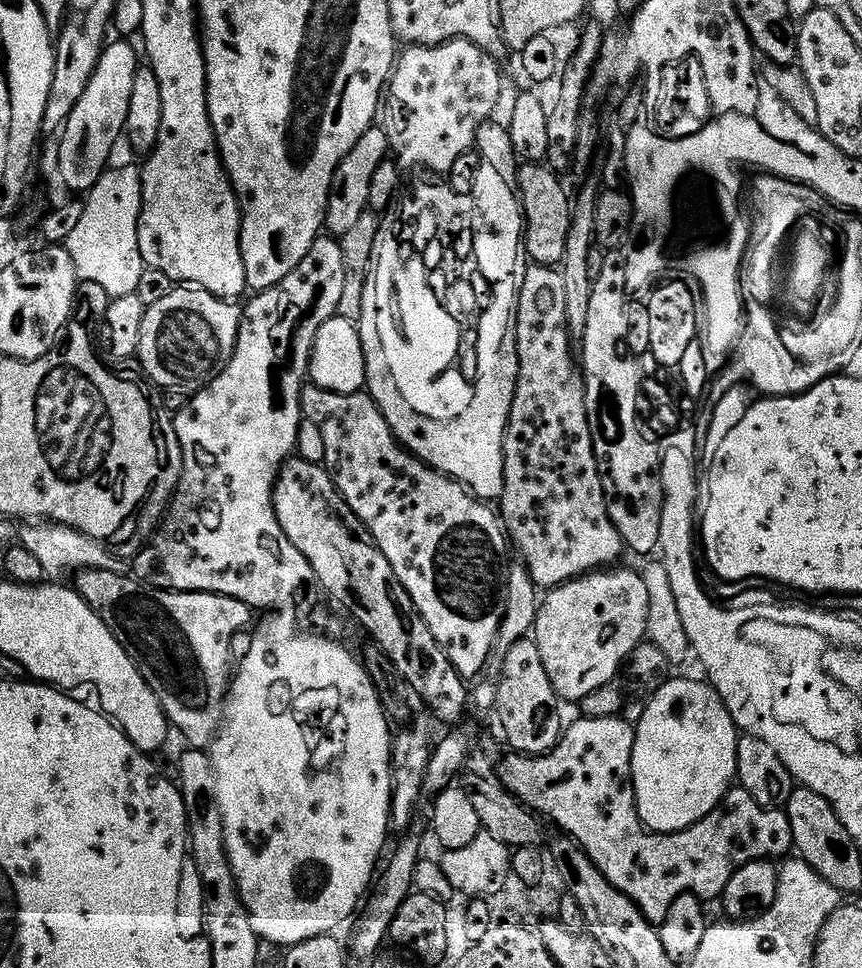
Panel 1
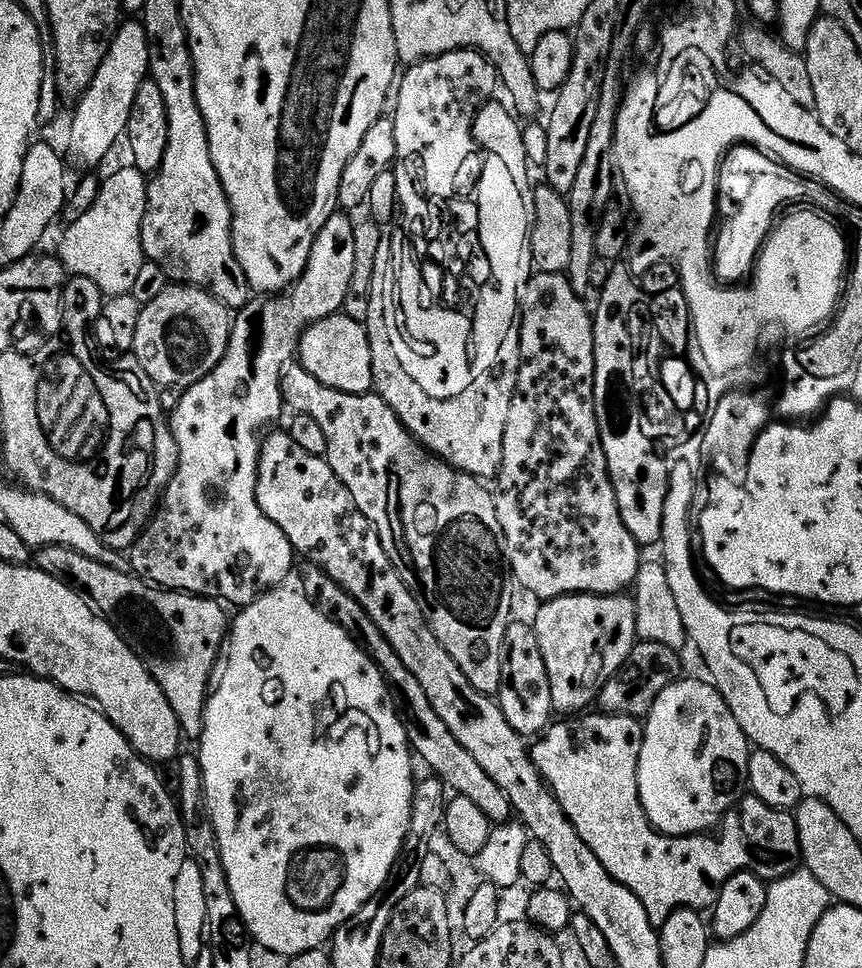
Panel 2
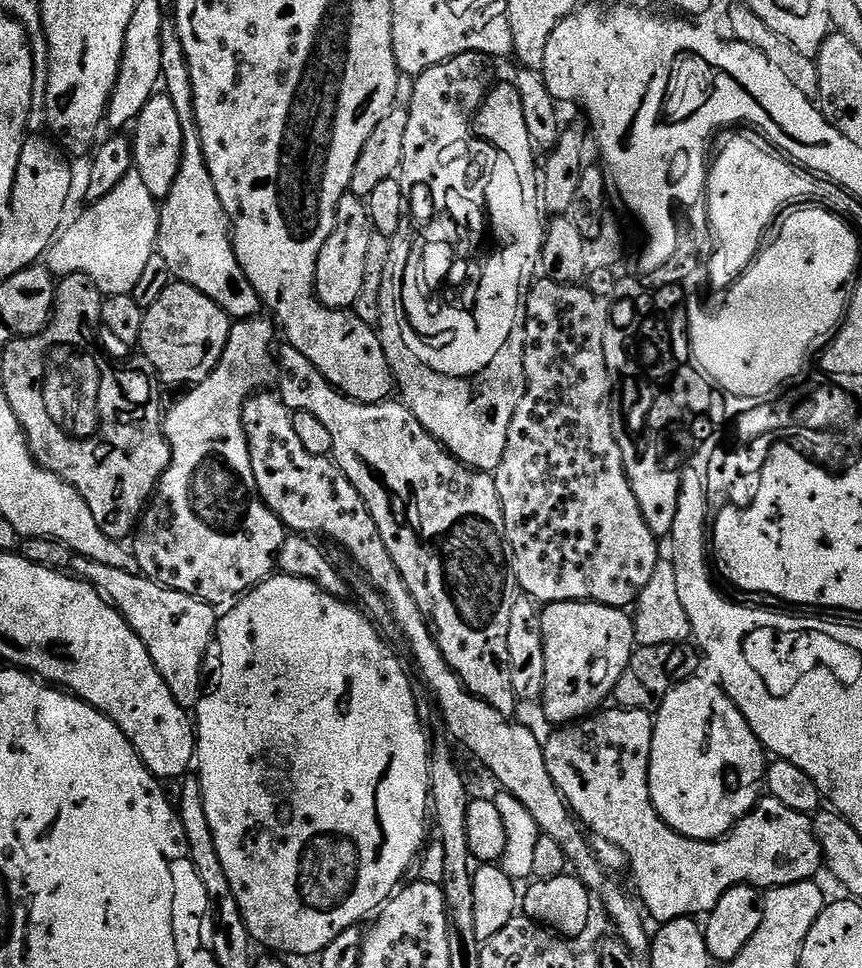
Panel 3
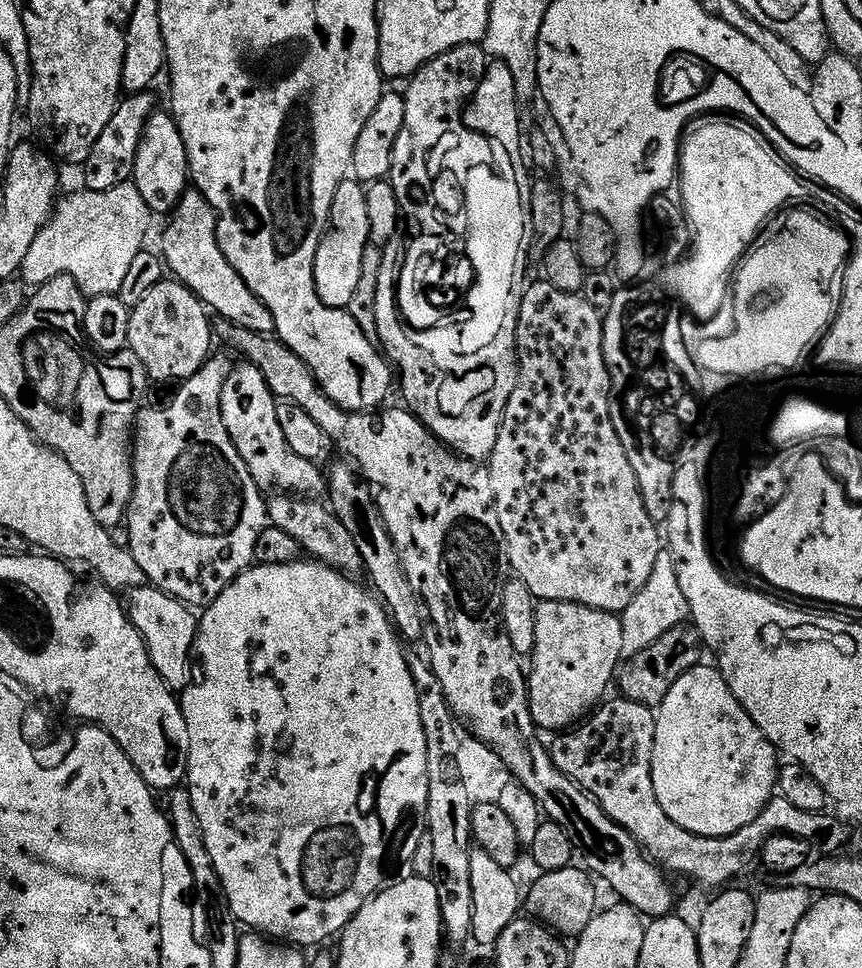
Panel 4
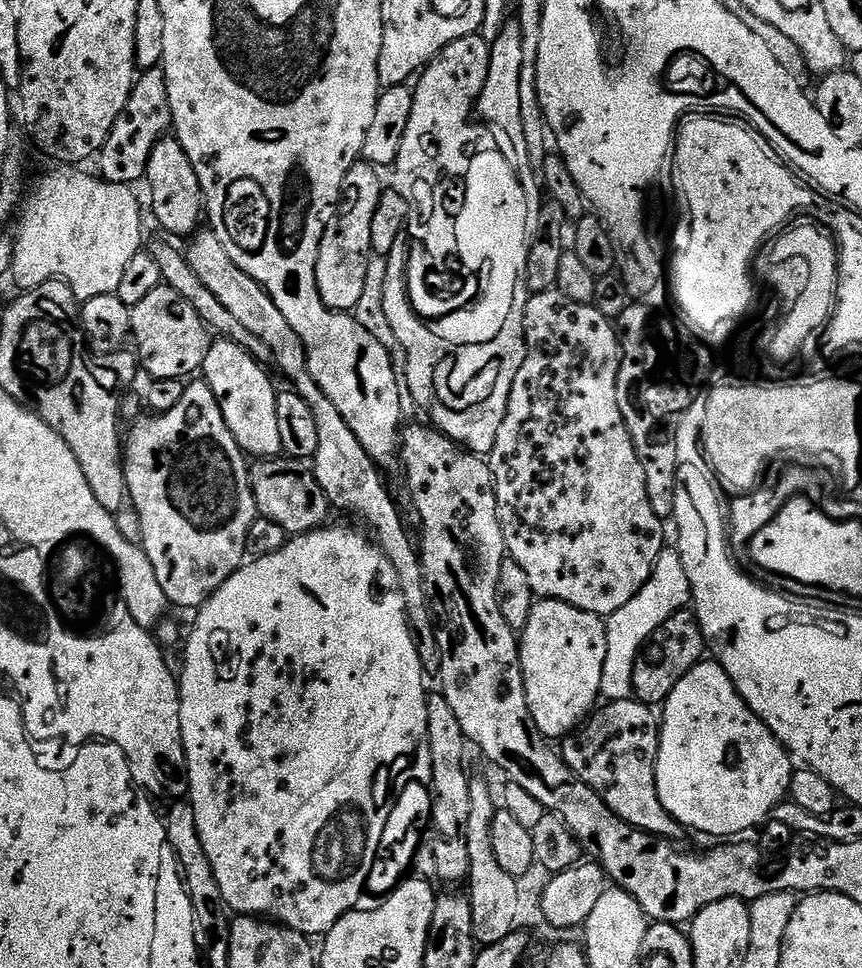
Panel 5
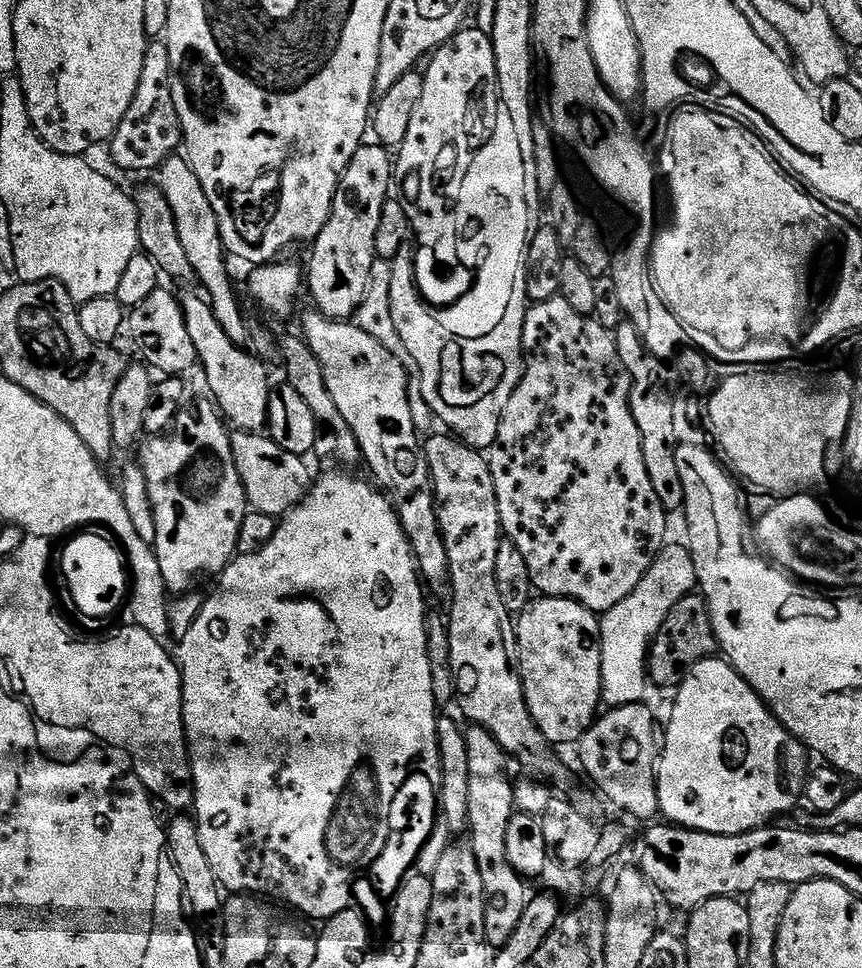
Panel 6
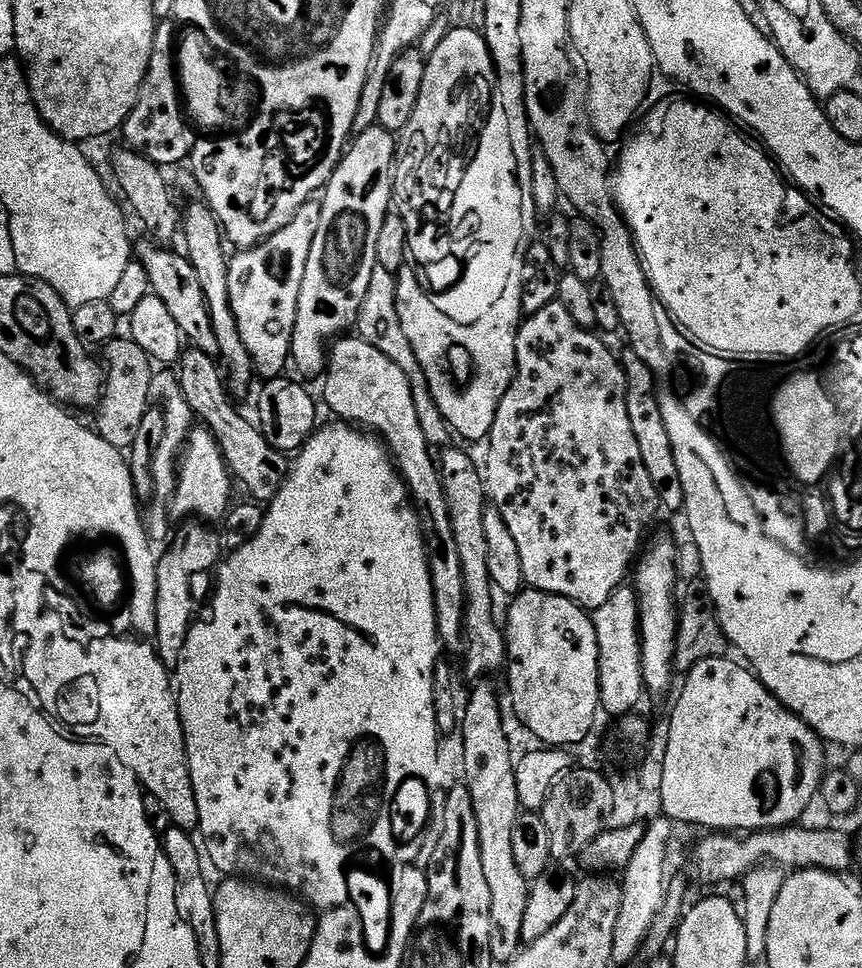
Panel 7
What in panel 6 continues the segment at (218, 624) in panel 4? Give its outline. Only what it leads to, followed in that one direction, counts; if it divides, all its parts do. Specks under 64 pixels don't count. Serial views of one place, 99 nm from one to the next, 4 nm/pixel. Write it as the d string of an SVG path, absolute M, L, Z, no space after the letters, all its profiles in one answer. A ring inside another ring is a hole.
M328 470L325 476L317 475L314 483L308 490L307 496L300 501L300 505L291 508L284 517L277 523L274 530L274 538L262 546L254 554L245 556L237 555L221 572L216 581L216 589L212 592L212 597L201 603L198 618L190 626L190 630L185 636L179 637L180 656L178 652L178 663L180 665L180 677L182 678L182 694L184 695L184 733L188 739L188 758L192 761L192 786L194 789L194 819L198 838L202 842L202 850L206 853L206 862L210 862L210 870L214 870L216 883L221 889L227 890L232 894L251 894L257 898L271 898L273 901L281 900L284 904L289 904L296 912L301 912L304 916L309 916L312 920L327 922L332 917L337 916L342 908L360 901L360 896L356 892L372 894L368 898L376 898L380 908L389 908L393 905L396 893L404 877L415 865L416 859L421 852L418 848L412 847L414 842L425 845L430 838L434 825L438 819L438 790L441 778L441 766L439 747L436 744L436 721L438 719L438 705L434 698L434 686L430 678L430 658L428 657L428 631L426 630L426 611L424 612L424 592L425 585L420 579L420 573L416 571L416 559L412 553L410 542L400 525L400 519L396 517L396 512L392 509L392 503L388 497L380 491L375 483L367 479L359 480L356 476L351 476L348 470ZM392 835L400 843L396 848L380 848L384 844L384 839Z

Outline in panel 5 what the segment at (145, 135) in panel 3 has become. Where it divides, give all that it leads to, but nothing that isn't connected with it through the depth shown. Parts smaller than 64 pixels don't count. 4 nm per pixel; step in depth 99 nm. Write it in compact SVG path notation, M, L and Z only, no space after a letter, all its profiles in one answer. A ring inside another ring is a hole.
M174 138L162 139L154 146L154 154L150 154L148 163L147 184L152 191L152 212L157 222L169 232L169 237L188 238L201 227L206 212L204 191L198 182L198 174L194 174L194 166L190 166L190 158L186 158L186 150L182 150Z

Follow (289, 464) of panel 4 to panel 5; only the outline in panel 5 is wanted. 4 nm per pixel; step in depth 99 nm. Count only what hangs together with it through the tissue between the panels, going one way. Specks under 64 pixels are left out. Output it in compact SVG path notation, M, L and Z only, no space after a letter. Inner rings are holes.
M216 338L208 345L208 353L204 359L202 379L210 386L218 406L222 410L222 418L230 430L232 440L241 448L248 458L275 458L283 453L282 434L278 434L278 410L276 409L277 385L272 385L270 377L264 373L265 365L255 360L242 346L233 340Z

